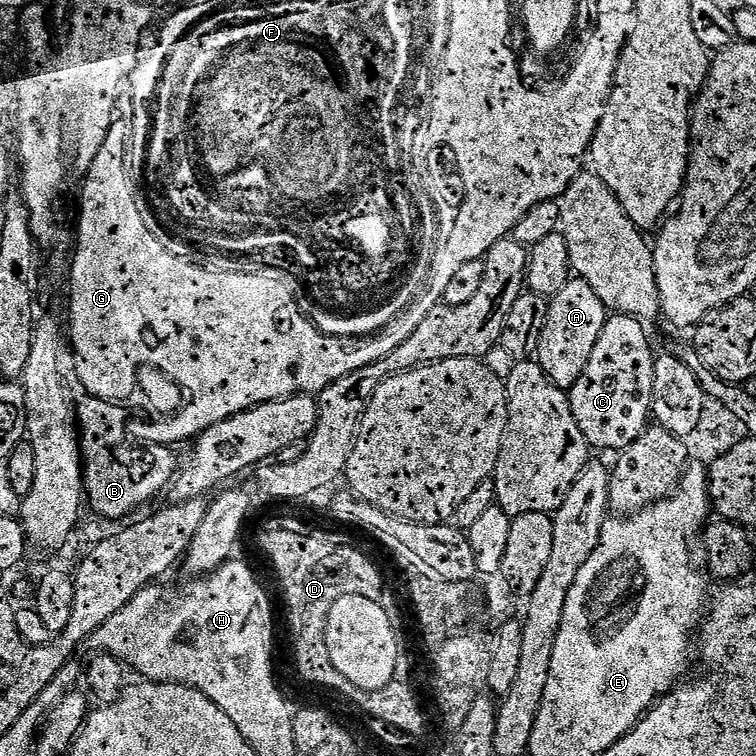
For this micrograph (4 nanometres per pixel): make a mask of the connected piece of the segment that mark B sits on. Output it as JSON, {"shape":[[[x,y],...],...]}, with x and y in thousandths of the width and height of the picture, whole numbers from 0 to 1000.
{"shape":[[[111,526],[111,530],[98,540],[98,556],[108,567],[108,618],[111,622],[111,655],[114,657],[115,671],[123,672],[132,683],[139,683],[143,688],[159,688],[163,683],[169,683],[173,677],[184,675],[189,667],[196,667],[228,634],[233,630],[233,618],[237,616],[238,608],[231,603],[226,591],[214,587],[202,587],[189,601],[187,601],[176,615],[169,619],[160,619],[159,610],[146,608],[146,601],[159,601],[156,595],[156,585],[172,585],[172,582],[153,582],[153,577],[148,577],[146,571],[151,569],[172,569],[172,556],[163,545],[157,533],[147,529],[130,529],[126,526]]]}

